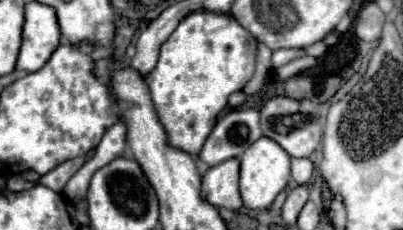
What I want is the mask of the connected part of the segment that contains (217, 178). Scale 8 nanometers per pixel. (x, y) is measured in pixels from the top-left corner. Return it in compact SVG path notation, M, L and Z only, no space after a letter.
M230 159L210 167L202 177L202 199L206 199L214 207L238 211L242 207L242 199L238 193L238 175L240 175L238 159Z

